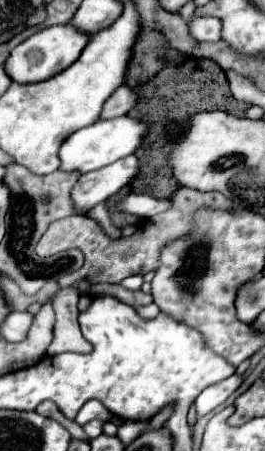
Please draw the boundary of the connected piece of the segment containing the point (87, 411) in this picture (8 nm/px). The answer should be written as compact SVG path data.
M92 399L92 401L88 401L88 403L80 409L80 413L76 415L76 423L78 423L78 425L86 425L86 423L92 421L92 419L110 421L110 417L112 417L112 413L110 413L100 401Z

